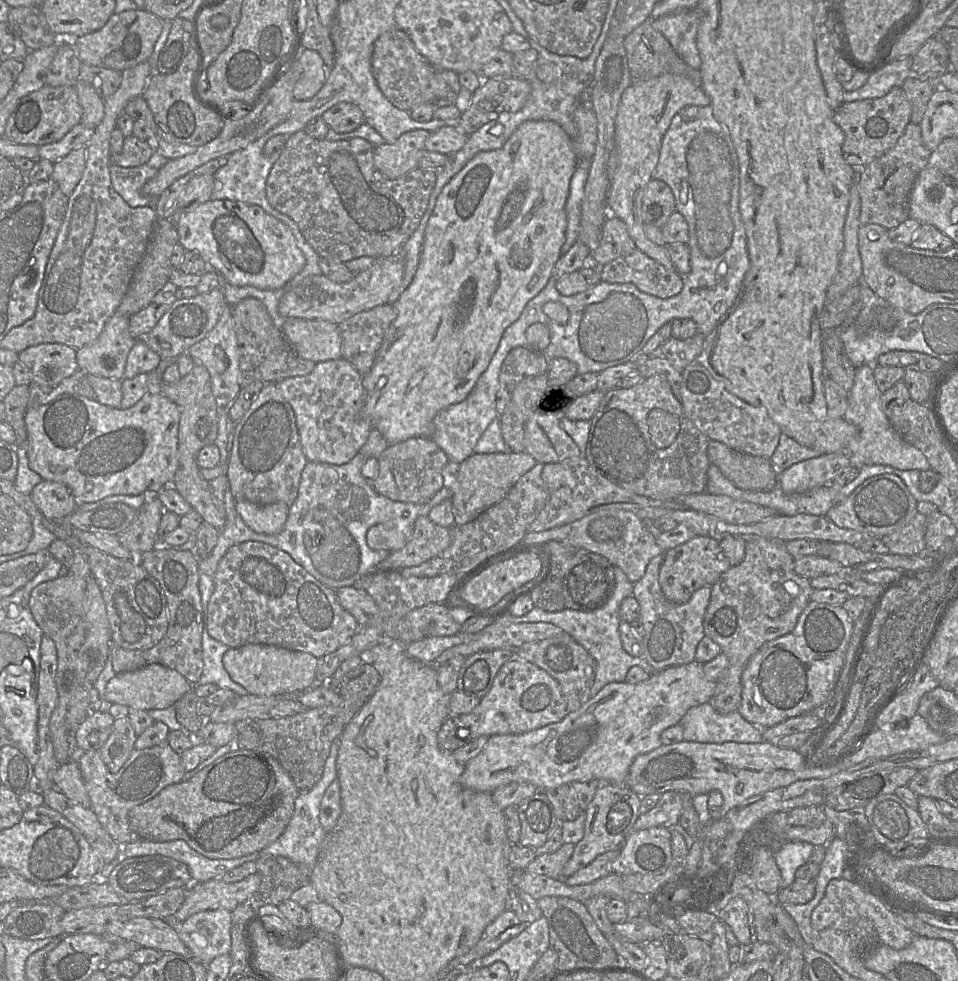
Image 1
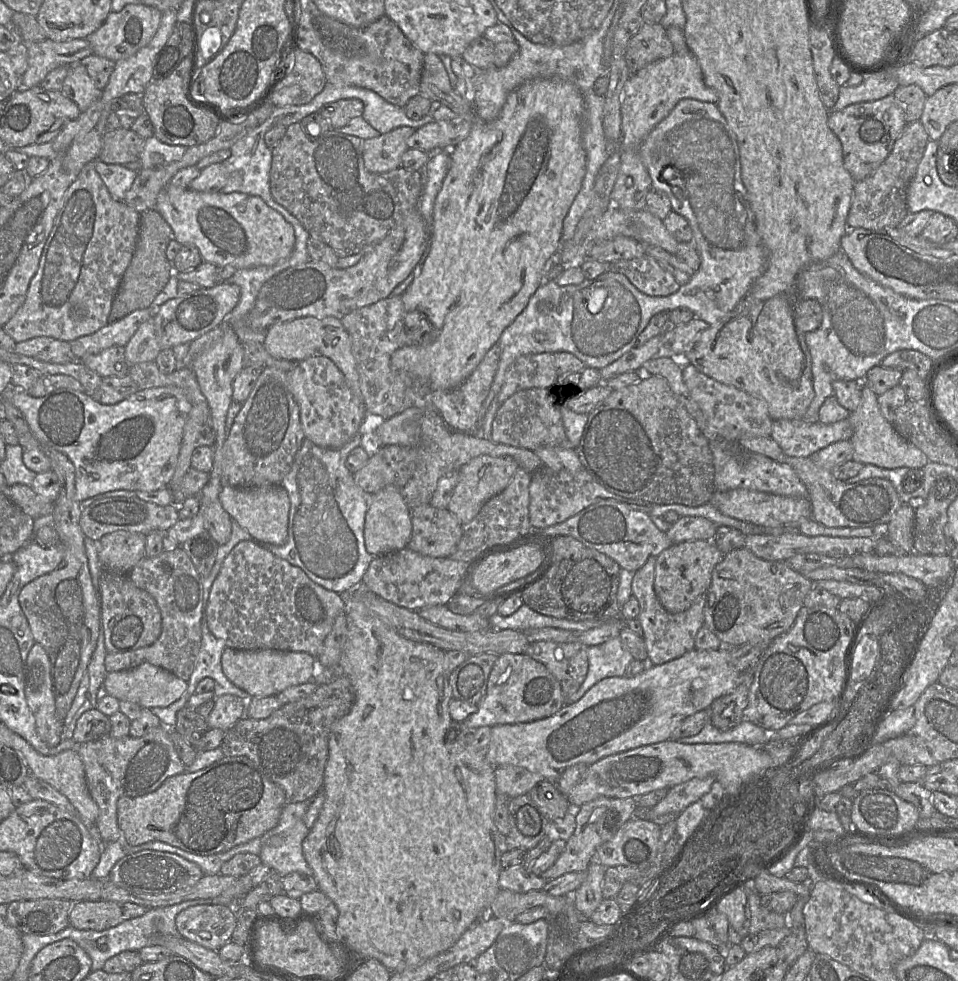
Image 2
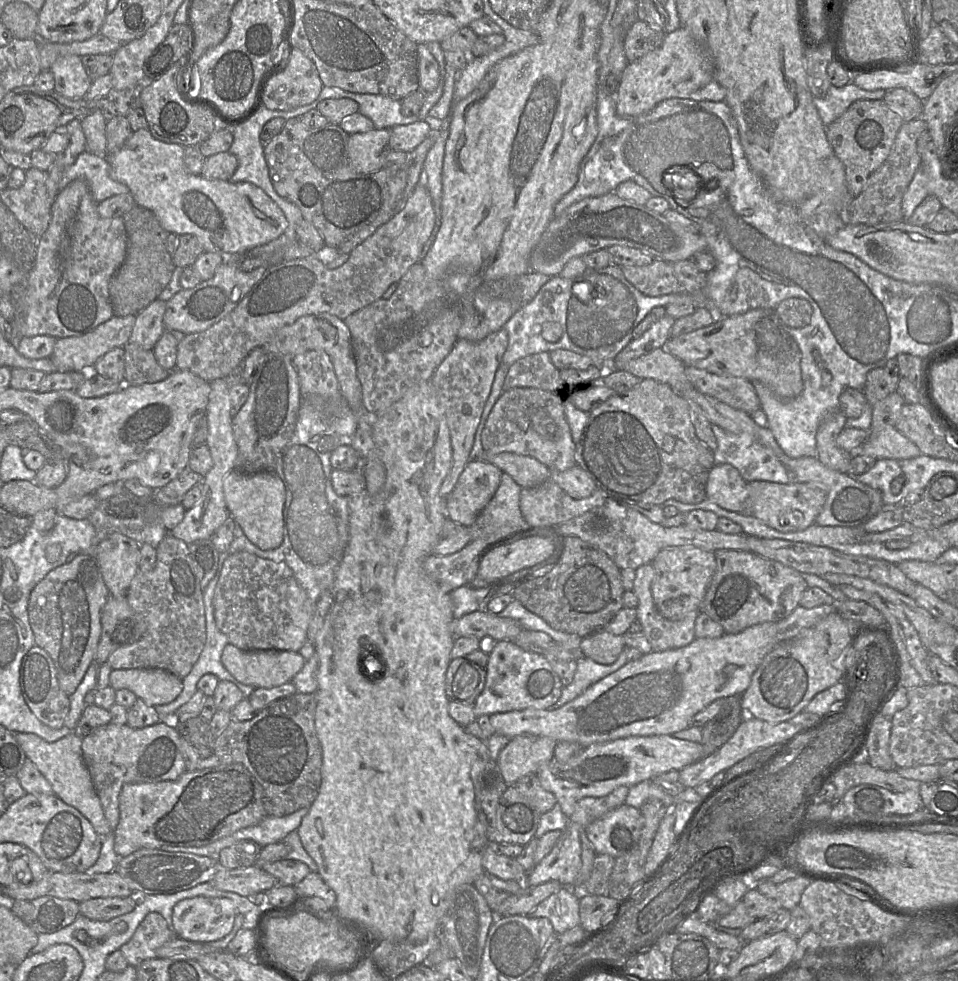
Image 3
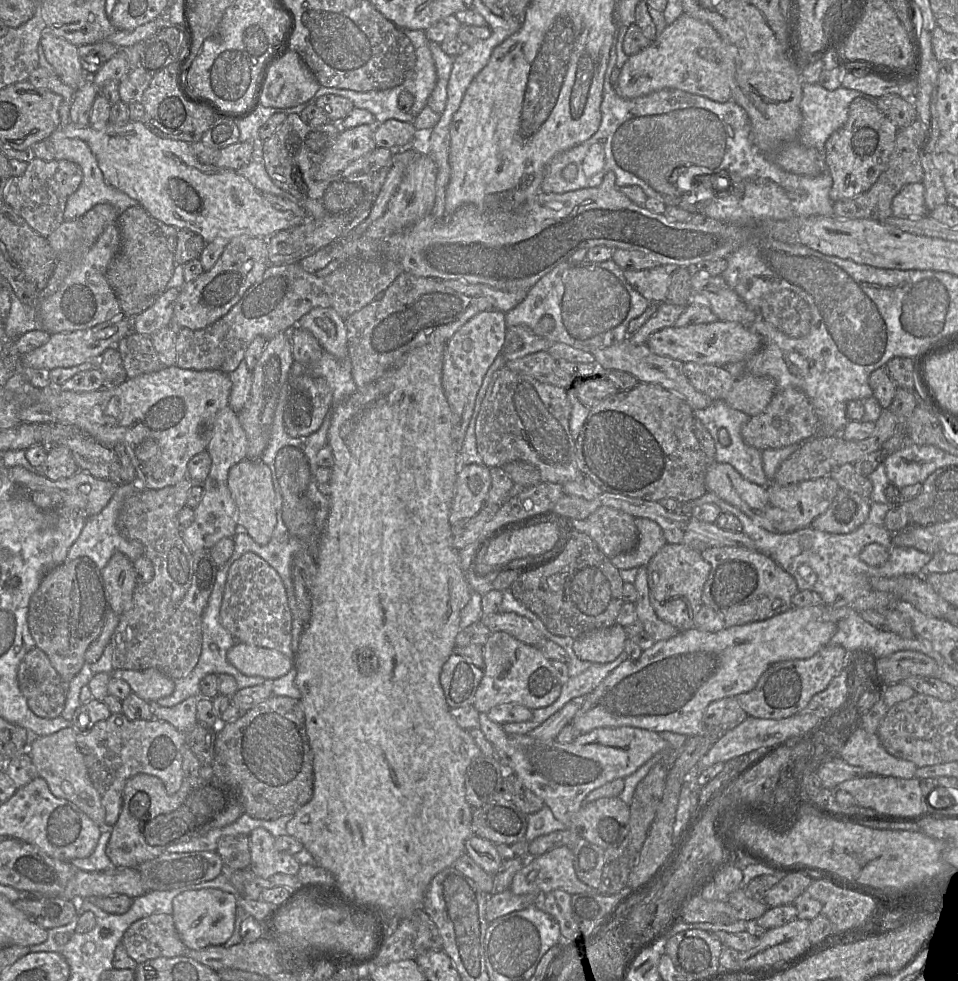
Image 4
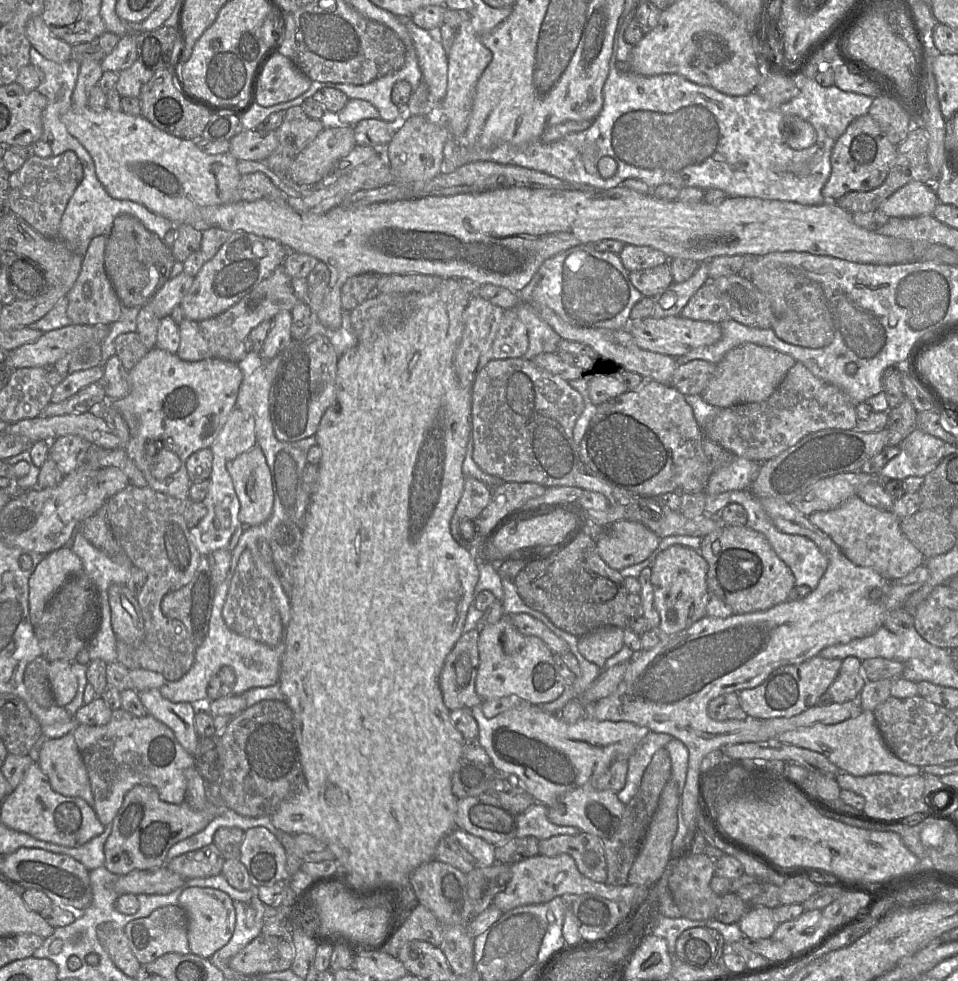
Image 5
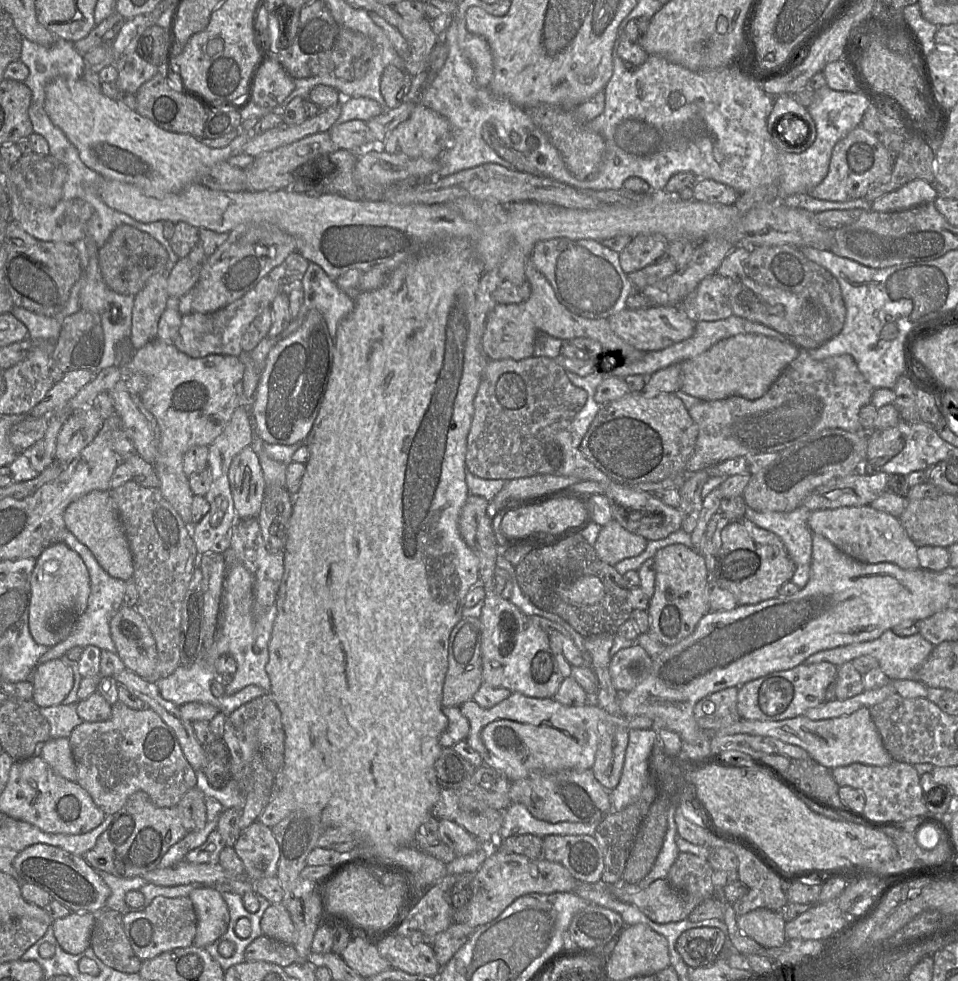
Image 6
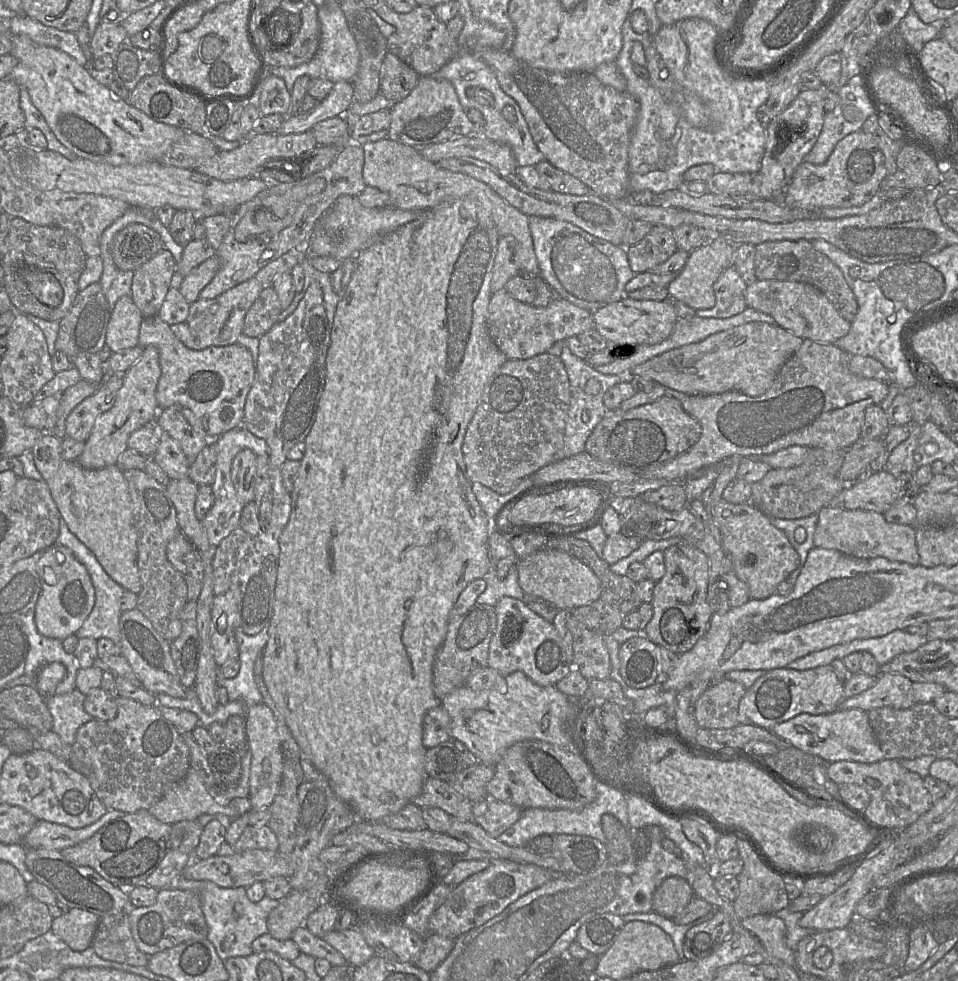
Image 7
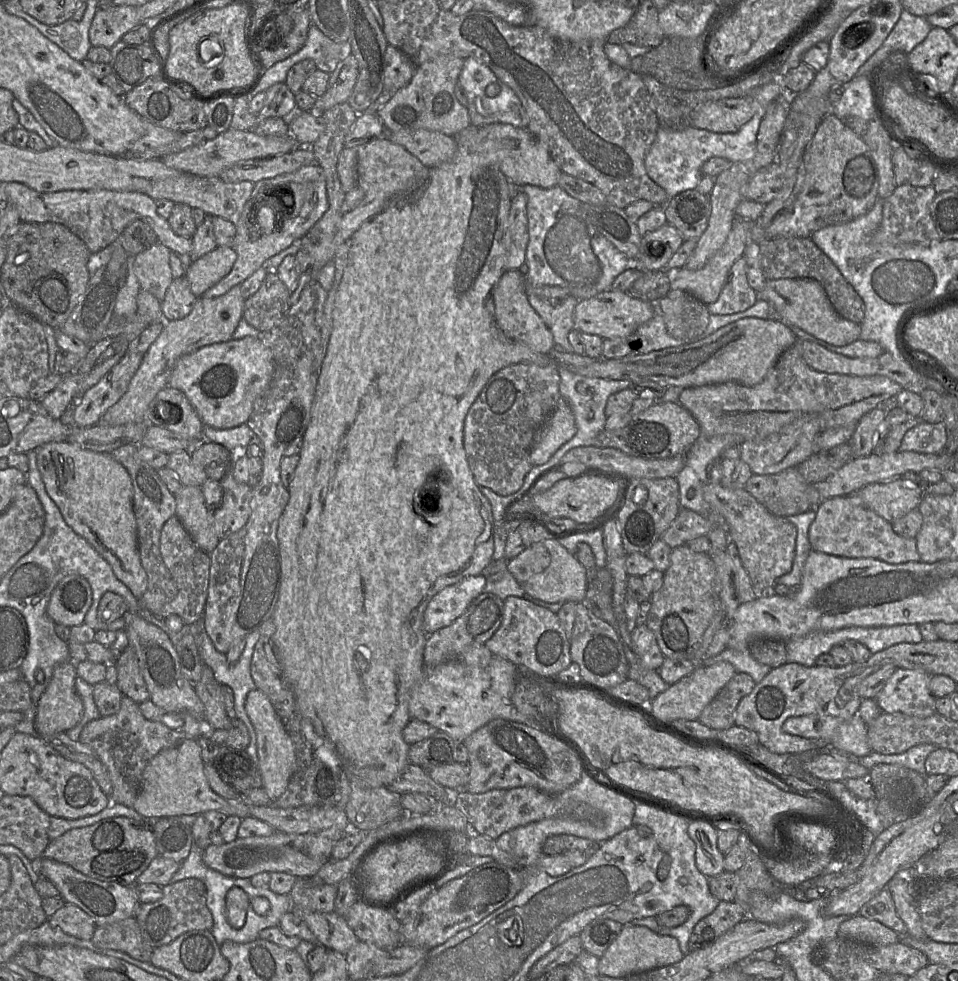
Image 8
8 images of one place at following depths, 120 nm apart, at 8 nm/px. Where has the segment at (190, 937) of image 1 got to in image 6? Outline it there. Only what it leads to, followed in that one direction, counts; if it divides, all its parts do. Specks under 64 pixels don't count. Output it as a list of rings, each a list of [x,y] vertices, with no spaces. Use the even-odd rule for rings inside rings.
[[[216,887],[195,888],[188,897],[197,917],[193,945],[206,948],[227,931],[230,920],[228,906]]]

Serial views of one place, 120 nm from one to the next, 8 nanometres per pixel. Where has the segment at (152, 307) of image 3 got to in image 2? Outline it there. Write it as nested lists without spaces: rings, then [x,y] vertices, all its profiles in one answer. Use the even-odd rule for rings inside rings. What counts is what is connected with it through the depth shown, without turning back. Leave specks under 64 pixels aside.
[[[154,317],[142,323],[125,347],[128,365],[155,361],[160,352],[154,326]]]

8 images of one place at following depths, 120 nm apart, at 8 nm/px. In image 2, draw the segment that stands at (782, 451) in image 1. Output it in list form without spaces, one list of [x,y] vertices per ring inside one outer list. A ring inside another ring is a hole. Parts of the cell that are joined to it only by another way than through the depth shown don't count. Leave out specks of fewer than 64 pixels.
[[[848,419],[832,424],[803,420],[773,420],[771,437],[791,457],[806,458],[828,445],[850,439],[853,434]]]

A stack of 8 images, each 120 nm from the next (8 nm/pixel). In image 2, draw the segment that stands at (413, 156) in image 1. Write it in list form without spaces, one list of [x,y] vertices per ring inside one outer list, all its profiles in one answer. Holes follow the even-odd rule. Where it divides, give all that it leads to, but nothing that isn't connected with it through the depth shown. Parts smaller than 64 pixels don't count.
[[[395,128],[375,138],[364,139],[362,155],[365,168],[372,173],[383,173],[401,166],[401,157],[408,149],[407,140],[415,129]]]

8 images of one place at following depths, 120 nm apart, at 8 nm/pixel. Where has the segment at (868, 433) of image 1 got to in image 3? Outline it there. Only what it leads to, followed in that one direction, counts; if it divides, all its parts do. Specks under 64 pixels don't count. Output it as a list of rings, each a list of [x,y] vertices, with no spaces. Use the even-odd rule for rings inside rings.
[[[886,426],[881,431],[869,431],[869,437],[862,444],[862,455],[872,456],[876,459],[910,459],[921,455],[920,449],[904,436],[895,426]]]

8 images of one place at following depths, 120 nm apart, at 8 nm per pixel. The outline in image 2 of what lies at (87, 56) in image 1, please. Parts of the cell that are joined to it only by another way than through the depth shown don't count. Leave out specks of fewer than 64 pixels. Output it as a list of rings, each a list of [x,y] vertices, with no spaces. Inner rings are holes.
[[[142,3],[127,4],[119,12],[110,12],[103,24],[86,39],[93,54],[113,61],[128,58],[146,46],[157,32],[162,12]]]

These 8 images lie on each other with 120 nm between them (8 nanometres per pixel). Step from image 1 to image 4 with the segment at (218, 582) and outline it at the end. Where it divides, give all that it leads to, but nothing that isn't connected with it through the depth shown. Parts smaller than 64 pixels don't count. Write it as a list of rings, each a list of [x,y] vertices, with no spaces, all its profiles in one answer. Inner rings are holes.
[[[253,552],[243,554],[228,571],[220,608],[222,625],[237,642],[274,649],[293,657],[292,614],[279,574]]]

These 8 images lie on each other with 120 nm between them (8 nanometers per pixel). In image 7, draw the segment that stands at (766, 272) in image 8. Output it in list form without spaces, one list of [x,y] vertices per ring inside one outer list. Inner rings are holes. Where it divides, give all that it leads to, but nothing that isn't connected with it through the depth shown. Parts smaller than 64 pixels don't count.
[[[776,240],[756,245],[755,275],[758,280],[794,281],[813,285],[824,293],[847,321],[852,322],[857,314],[857,299],[842,271],[808,240]]]

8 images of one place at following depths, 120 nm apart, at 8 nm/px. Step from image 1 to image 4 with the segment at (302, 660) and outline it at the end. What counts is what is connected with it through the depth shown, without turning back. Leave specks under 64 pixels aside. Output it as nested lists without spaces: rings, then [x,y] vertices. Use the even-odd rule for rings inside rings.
[[[237,642],[227,652],[227,660],[247,676],[260,676],[275,680],[294,667],[294,659],[281,652]]]

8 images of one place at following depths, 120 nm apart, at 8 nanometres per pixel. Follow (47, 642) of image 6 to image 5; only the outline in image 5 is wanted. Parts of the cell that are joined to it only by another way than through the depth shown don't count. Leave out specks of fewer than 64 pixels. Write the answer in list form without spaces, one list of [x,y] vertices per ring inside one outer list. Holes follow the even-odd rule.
[[[68,547],[46,555],[29,579],[29,613],[35,627],[46,605],[72,576],[83,571],[81,559]]]

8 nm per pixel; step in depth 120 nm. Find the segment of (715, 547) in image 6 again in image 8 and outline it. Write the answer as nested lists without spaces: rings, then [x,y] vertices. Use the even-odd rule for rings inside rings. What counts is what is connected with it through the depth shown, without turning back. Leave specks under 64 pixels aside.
[[[709,482],[703,490],[709,509],[719,513],[727,524],[728,536],[737,546],[740,558],[759,595],[773,587],[777,578],[789,573],[795,557],[796,527],[785,517],[773,515],[744,489],[730,489],[721,483]]]

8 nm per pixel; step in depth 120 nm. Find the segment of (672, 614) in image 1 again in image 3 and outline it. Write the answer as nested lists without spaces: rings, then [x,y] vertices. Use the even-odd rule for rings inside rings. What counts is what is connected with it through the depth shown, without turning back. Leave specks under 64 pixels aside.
[[[652,563],[636,569],[633,592],[639,599],[636,617],[642,625],[642,631],[653,652],[685,647],[695,639],[695,621],[701,610],[692,611],[678,621],[664,618],[657,610],[652,597],[653,576]]]

